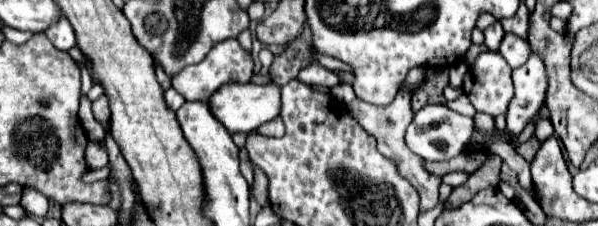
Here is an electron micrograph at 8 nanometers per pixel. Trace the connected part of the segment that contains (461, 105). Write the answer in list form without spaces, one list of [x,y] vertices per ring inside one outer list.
[[[463,93],[454,101],[447,102],[447,106],[462,115],[473,117],[476,113],[476,109],[471,105],[468,97]]]

